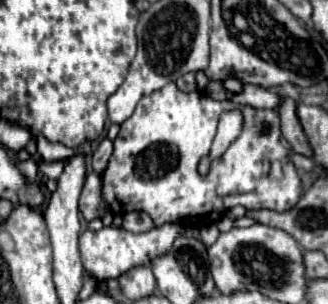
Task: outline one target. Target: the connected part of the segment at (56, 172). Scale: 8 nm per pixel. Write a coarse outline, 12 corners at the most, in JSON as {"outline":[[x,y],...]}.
{"outline":[[38,159],[38,168],[49,179],[57,180],[64,161],[45,162]]}

